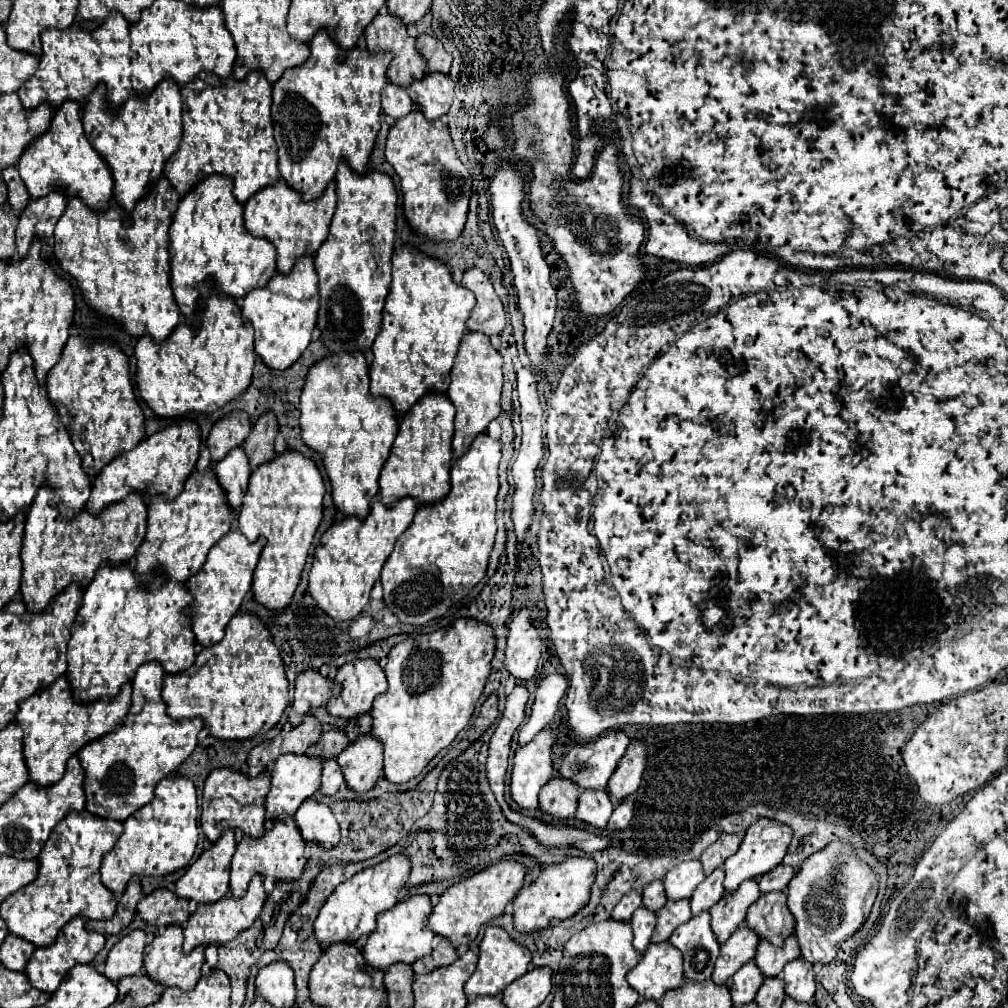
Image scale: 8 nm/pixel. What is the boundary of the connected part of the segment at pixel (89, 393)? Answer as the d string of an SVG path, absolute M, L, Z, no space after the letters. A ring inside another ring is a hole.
M86 336L70 338L60 362L48 372L46 390L48 400L72 436L72 444L88 476L96 476L108 462L144 438L144 416L130 382L128 358L108 340L92 340Z

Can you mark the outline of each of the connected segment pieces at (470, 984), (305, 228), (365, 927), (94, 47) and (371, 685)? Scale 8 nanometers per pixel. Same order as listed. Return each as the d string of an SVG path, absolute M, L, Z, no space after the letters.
M490 926L490 928L486 928L486 934L484 934L484 938L480 942L478 966L476 966L474 974L468 978L468 982L464 986L464 992L466 992L468 998L472 998L472 996L496 996L508 984L512 984L516 978L526 974L528 966L530 966L528 950L522 944L514 942L502 928Z
M280 180L278 184L260 190L244 204L244 224L246 230L256 238L266 238L276 246L276 270L280 274L290 274L294 268L294 262L300 256L314 256L316 250L322 246L322 242L328 236L332 214L336 210L336 186L330 182L330 186L324 190L324 194L314 202L304 202L300 192L294 192Z
M396 854L388 858L386 862L380 862L372 868L366 868L358 872L356 876L348 878L322 906L316 922L314 922L314 934L320 944L320 948L328 948L332 944L354 944L362 936L368 936L376 930L376 918L378 914L390 910L400 896L400 890L404 888L408 880L408 856Z
M112 12L94 32L76 26L70 30L48 28L42 32L40 66L32 80L28 80L28 84L18 90L18 98L28 110L38 108L40 104L50 104L52 112L56 112L66 100L84 104L88 96L98 88L98 84L104 84L108 106L118 110L133 93L136 94L132 82L136 68L138 56L132 50L128 22L120 16L120 12Z
M372 658L354 660L338 668L336 686L340 686L340 696L332 698L326 708L334 718L358 718L372 710L372 702L378 694L386 692L388 682L380 664Z

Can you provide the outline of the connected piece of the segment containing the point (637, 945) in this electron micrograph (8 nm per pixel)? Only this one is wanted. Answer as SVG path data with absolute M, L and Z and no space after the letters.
M642 906L634 912L634 916L630 920L630 926L632 926L632 932L634 932L632 946L638 954L644 954L648 950L650 936L654 932L654 924L656 924L656 914L654 912L644 910Z

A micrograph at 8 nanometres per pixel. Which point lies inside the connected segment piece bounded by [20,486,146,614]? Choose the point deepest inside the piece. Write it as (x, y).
(56, 553)

